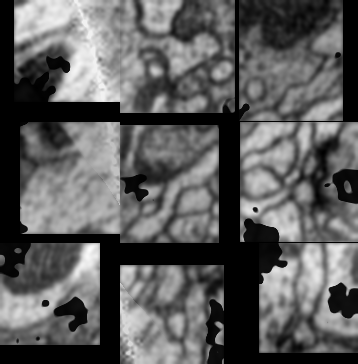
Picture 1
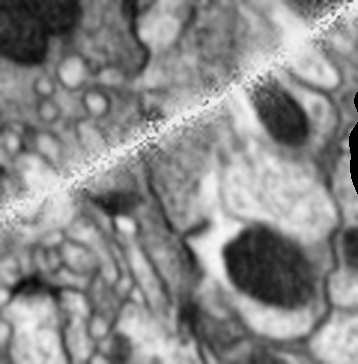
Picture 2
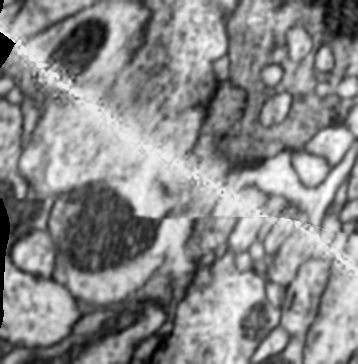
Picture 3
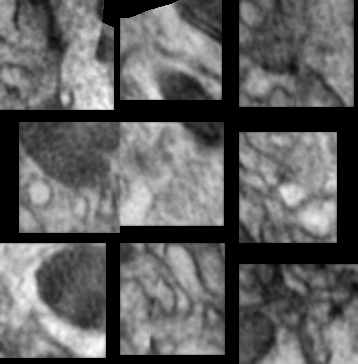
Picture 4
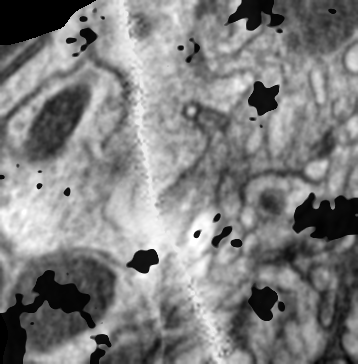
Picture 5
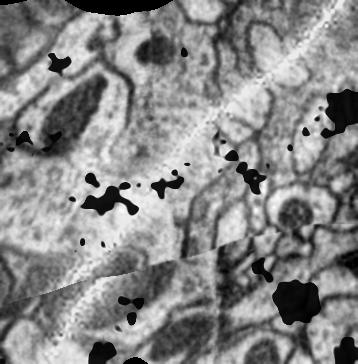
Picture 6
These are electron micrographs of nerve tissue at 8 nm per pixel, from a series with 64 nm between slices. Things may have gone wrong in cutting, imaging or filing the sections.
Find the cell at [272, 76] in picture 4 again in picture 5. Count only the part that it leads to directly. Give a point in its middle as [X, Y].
[249, 218]

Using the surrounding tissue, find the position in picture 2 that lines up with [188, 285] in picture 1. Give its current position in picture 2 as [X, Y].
[87, 295]

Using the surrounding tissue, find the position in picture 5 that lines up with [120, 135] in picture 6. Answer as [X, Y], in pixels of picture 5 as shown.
[113, 130]

